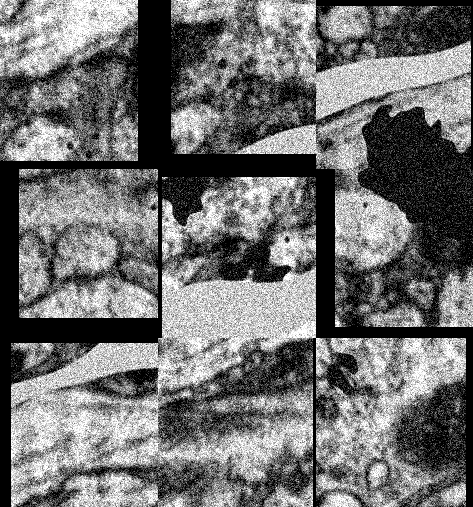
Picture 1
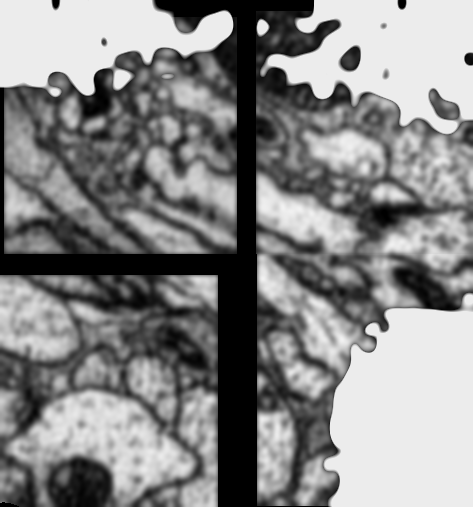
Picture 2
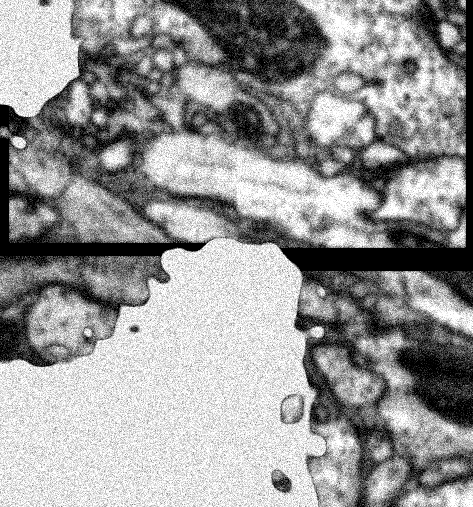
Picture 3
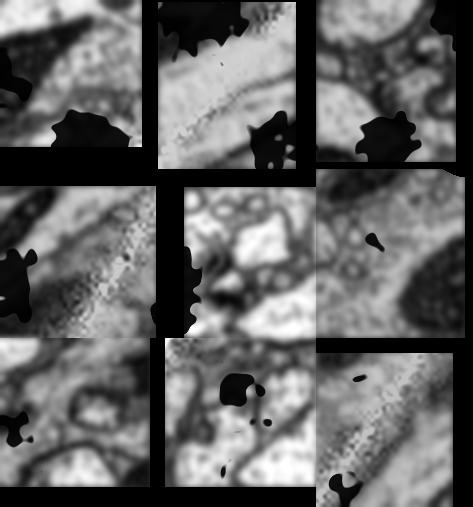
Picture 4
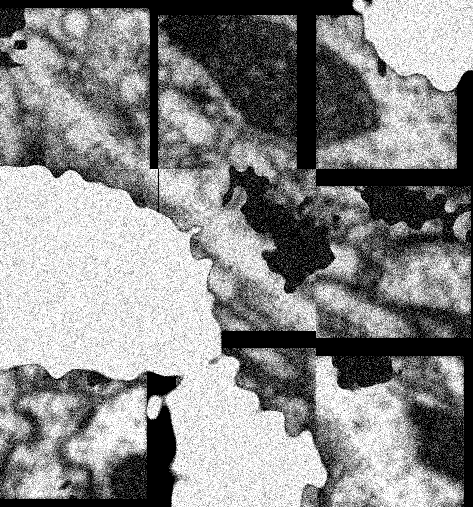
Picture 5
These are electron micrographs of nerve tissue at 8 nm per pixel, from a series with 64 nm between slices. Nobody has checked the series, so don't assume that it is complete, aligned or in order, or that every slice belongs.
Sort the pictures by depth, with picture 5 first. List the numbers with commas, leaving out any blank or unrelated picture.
5, 2, 3, 4, 1

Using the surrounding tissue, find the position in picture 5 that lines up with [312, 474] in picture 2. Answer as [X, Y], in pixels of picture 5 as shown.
[337, 502]

